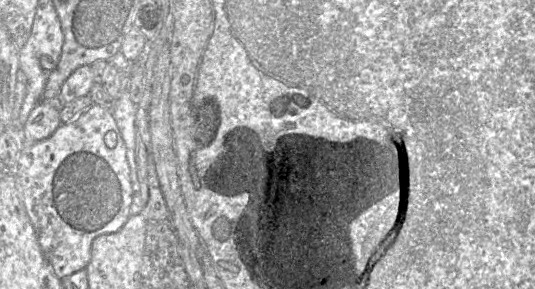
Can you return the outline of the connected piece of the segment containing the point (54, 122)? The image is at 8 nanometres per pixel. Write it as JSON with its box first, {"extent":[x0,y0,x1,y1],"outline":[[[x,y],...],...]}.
{"extent":[22,100,61,142],"outline":[[[41,100],[30,112],[22,130],[25,142],[42,141],[61,125],[60,106],[55,101]]]}

